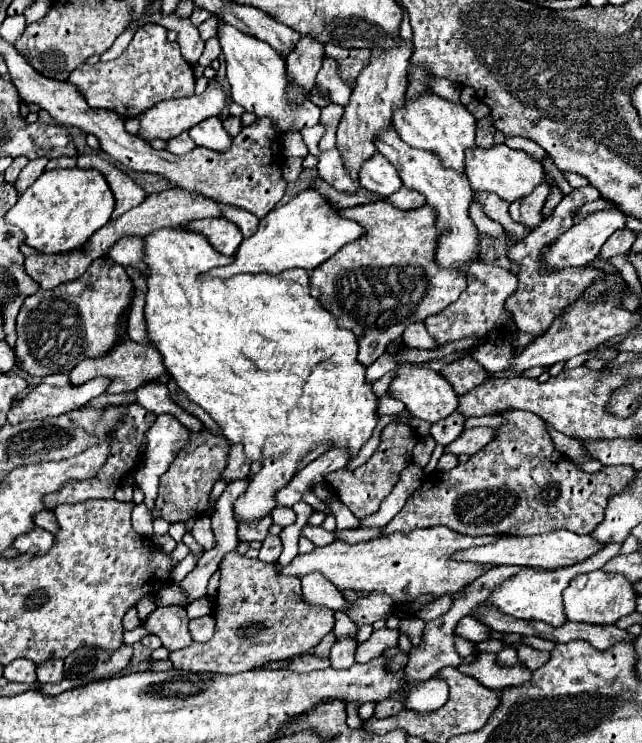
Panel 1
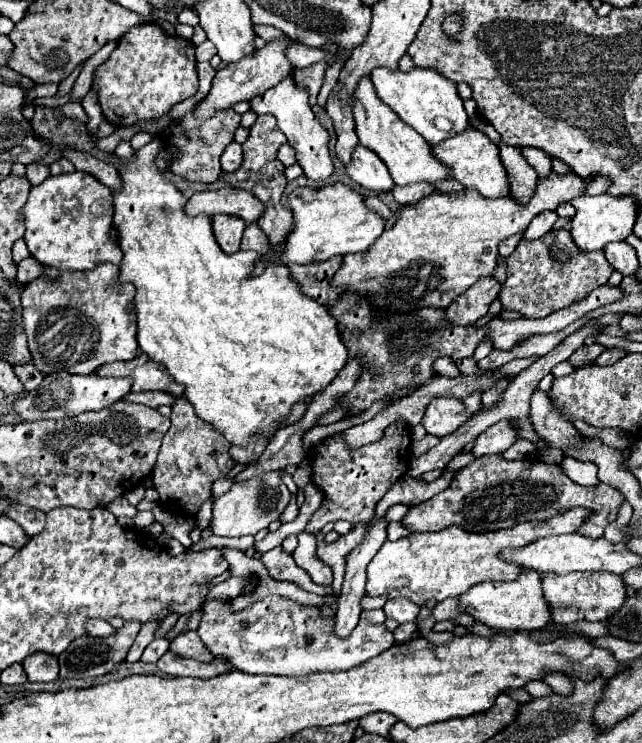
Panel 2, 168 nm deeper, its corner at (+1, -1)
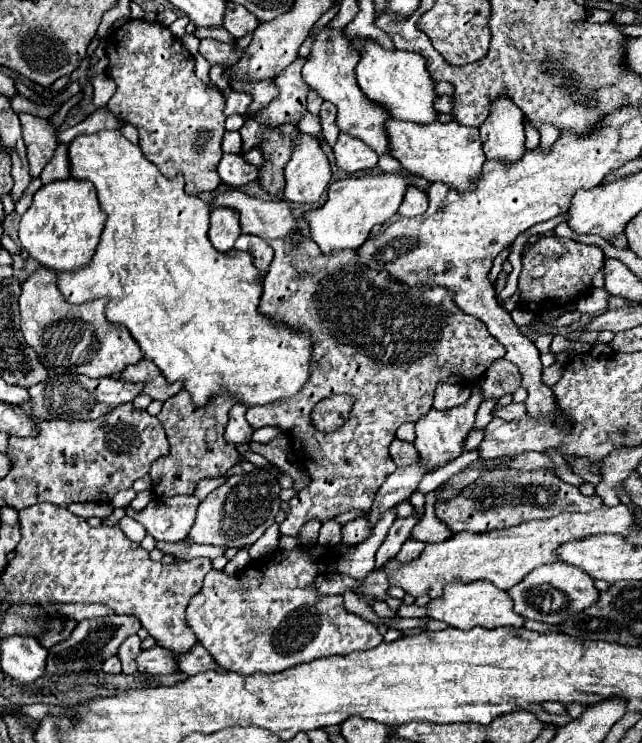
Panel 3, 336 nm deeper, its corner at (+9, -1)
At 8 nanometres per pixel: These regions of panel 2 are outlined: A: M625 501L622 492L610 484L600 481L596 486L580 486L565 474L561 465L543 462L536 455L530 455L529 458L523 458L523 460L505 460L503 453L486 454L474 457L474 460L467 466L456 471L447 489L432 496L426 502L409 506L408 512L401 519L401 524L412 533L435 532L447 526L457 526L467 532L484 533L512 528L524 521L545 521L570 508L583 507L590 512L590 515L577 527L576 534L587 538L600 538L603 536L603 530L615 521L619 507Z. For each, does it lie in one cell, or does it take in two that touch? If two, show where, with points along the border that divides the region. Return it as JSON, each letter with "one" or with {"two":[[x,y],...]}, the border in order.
{"A":"one"}

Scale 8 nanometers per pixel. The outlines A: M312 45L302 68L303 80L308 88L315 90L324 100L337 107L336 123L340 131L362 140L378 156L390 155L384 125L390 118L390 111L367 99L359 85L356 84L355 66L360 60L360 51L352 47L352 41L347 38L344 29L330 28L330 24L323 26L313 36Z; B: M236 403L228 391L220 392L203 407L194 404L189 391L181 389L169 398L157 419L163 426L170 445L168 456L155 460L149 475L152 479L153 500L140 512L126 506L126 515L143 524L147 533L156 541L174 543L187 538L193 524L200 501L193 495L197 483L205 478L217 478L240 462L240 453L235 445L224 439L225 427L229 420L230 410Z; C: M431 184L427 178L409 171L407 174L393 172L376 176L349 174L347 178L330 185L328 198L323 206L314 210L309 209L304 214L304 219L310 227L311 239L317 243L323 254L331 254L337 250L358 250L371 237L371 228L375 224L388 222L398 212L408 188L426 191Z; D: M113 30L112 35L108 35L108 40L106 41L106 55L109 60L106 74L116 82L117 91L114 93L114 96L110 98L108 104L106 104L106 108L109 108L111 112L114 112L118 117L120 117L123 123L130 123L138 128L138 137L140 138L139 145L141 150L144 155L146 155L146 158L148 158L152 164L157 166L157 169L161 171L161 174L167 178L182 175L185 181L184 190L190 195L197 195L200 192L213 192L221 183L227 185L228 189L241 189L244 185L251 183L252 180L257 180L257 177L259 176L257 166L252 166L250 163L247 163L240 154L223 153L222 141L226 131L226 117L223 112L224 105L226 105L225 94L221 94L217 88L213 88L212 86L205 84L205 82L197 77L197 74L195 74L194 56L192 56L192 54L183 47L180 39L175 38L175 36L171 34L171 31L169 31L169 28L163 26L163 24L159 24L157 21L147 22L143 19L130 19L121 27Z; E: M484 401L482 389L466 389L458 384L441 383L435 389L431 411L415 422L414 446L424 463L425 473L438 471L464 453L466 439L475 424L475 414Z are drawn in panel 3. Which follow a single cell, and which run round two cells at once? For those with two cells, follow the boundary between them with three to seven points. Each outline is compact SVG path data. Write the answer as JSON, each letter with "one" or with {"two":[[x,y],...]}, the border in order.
{"A":"one","B":{"two":[[192,495],[177,494],[161,499],[155,497]]},"C":"one","D":{"two":[[223,153],[217,165],[217,173],[222,182]]},"E":{"two":[[473,390],[463,403],[447,409],[432,408]]}}

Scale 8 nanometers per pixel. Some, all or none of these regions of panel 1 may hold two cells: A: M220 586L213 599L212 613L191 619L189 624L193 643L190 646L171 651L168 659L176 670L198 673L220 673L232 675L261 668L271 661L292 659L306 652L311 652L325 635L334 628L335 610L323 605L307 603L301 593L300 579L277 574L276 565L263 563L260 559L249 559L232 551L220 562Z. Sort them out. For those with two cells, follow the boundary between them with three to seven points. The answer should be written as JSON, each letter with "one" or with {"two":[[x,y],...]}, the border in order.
{"A":{"two":[[212,613],[215,621],[212,636],[203,642],[193,642]]}}

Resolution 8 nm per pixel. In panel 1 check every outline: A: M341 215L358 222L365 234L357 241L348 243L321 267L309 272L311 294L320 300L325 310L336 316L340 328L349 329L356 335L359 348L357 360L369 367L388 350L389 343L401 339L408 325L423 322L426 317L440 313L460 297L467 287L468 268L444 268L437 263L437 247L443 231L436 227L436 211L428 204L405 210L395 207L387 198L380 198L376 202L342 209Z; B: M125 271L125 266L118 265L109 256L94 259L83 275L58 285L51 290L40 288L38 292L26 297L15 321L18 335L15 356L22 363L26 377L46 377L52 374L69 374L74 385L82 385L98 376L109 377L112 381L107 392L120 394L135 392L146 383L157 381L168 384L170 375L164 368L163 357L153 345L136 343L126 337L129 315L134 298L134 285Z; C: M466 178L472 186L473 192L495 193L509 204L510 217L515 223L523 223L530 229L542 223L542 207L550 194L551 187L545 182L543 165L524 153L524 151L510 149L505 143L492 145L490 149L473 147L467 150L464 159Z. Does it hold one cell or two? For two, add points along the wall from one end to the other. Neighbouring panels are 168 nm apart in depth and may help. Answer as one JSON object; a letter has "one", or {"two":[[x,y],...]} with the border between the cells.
{"A":"one","B":{"two":[[125,337],[103,356],[85,358],[80,361],[69,371],[69,374]]},"C":{"two":[[544,182],[541,182],[523,197],[515,198],[508,203]]}}

